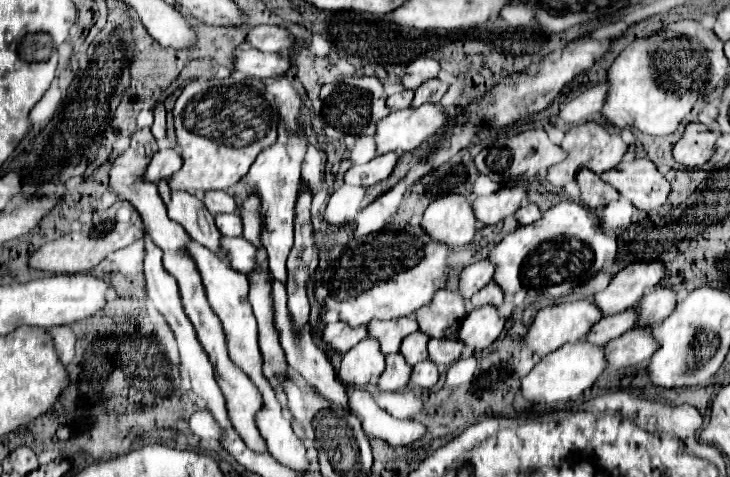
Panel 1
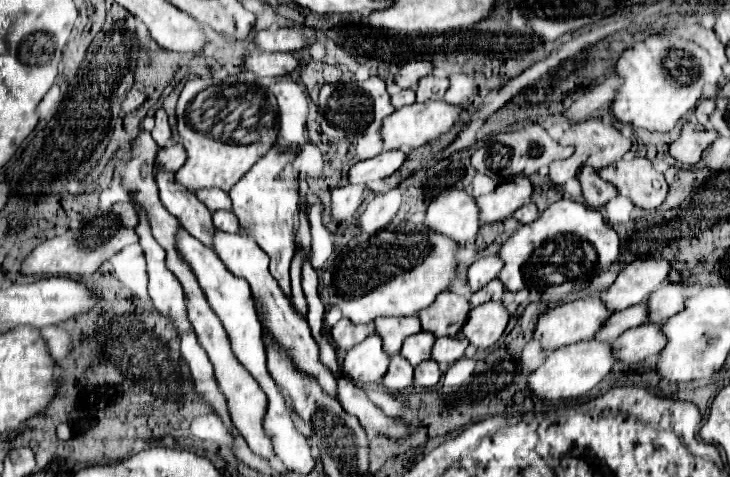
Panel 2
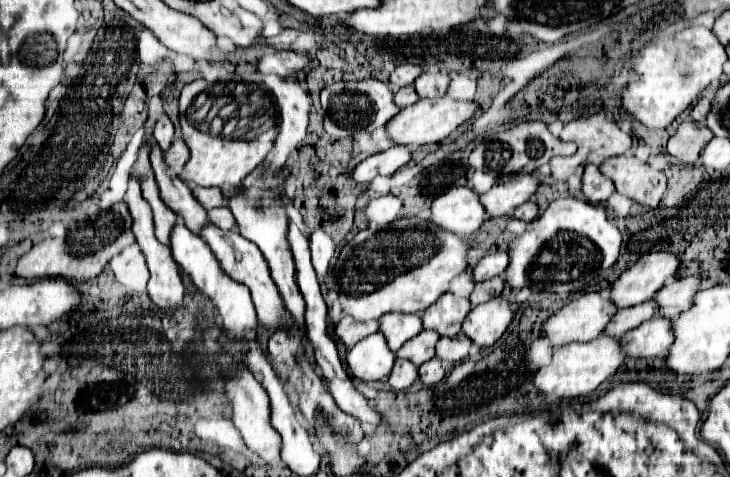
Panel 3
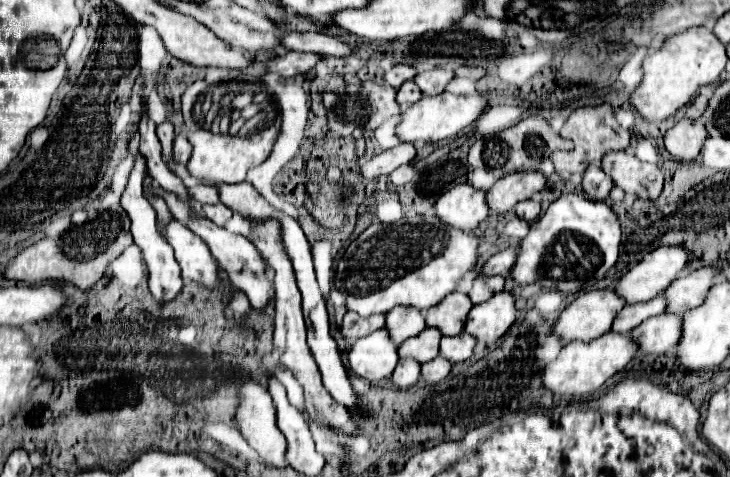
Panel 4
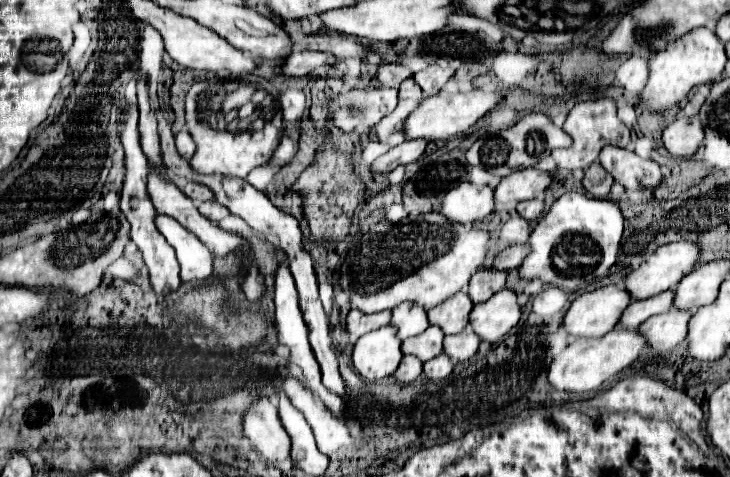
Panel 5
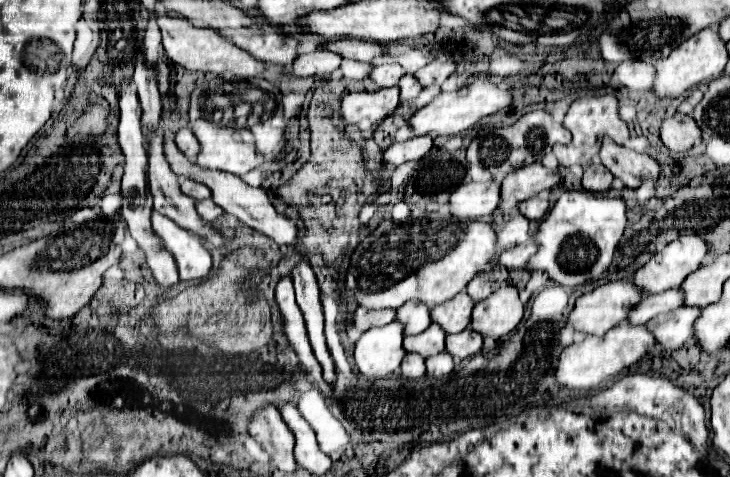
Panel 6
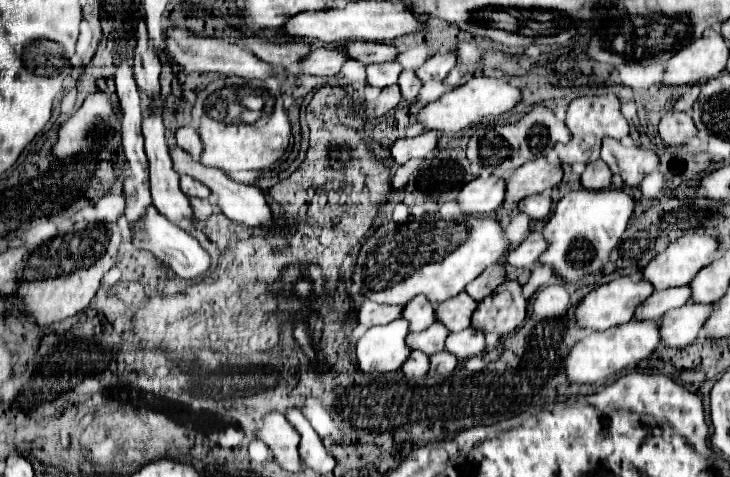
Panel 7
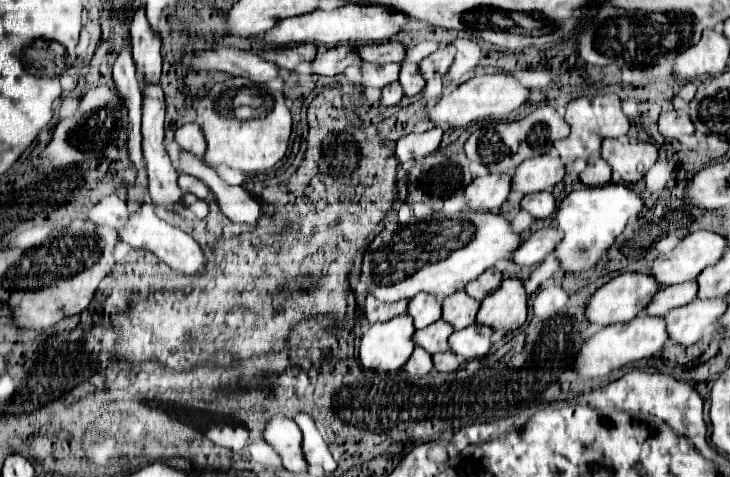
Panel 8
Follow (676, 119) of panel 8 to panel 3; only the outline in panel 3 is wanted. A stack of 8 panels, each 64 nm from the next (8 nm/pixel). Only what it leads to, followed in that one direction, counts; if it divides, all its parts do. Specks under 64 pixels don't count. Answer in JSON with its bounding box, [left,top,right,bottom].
[668,122,714,164]

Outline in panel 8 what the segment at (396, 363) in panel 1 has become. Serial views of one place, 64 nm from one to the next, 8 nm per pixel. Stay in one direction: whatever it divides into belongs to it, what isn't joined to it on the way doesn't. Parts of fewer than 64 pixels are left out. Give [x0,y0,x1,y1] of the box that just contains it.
[404,348,432,376]

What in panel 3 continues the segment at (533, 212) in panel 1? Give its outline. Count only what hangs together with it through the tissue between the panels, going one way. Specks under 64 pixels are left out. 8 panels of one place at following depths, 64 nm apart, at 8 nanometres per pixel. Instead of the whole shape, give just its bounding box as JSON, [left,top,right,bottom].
[514,202,538,222]

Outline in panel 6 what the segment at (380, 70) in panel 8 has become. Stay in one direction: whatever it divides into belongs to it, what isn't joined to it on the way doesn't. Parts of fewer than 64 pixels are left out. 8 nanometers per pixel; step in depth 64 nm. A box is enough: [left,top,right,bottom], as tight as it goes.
[370,64,404,88]

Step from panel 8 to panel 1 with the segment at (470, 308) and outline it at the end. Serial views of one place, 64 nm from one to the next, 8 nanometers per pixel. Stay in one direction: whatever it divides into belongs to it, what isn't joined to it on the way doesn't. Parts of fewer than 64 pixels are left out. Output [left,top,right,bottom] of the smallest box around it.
[416,290,466,338]

